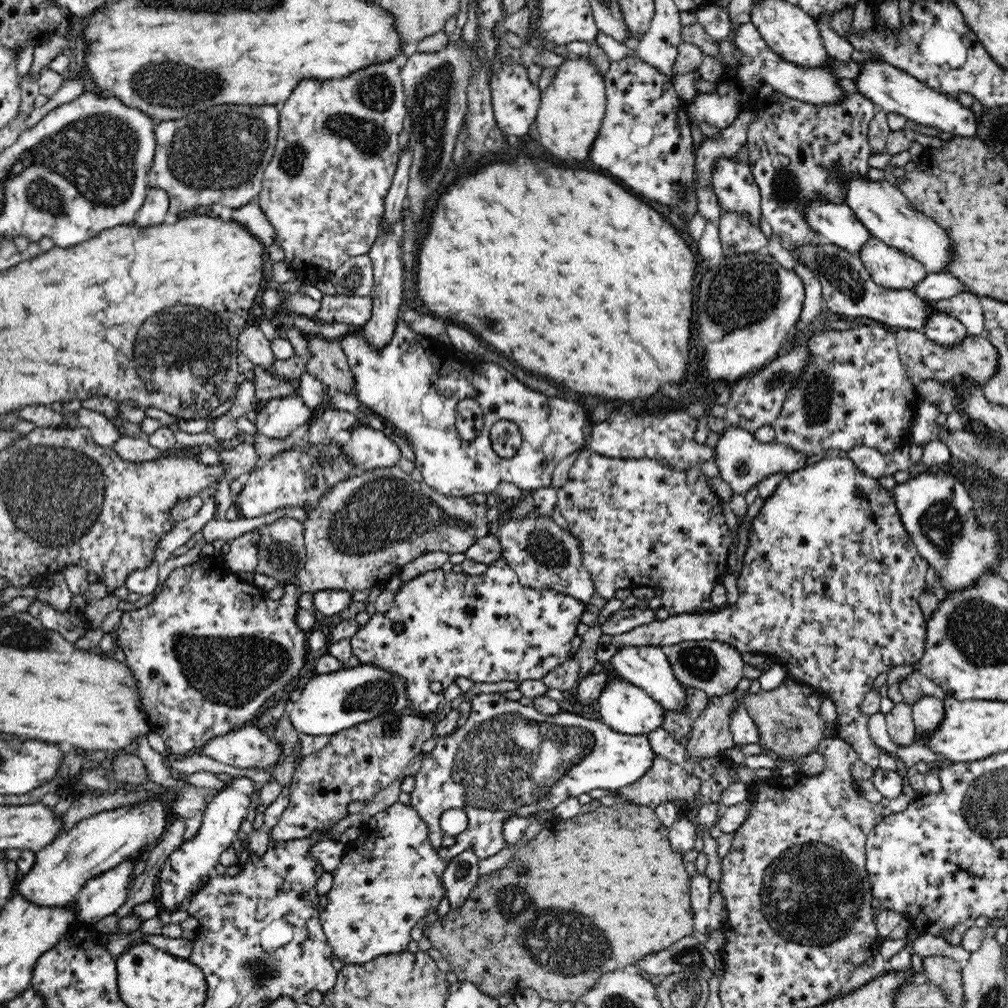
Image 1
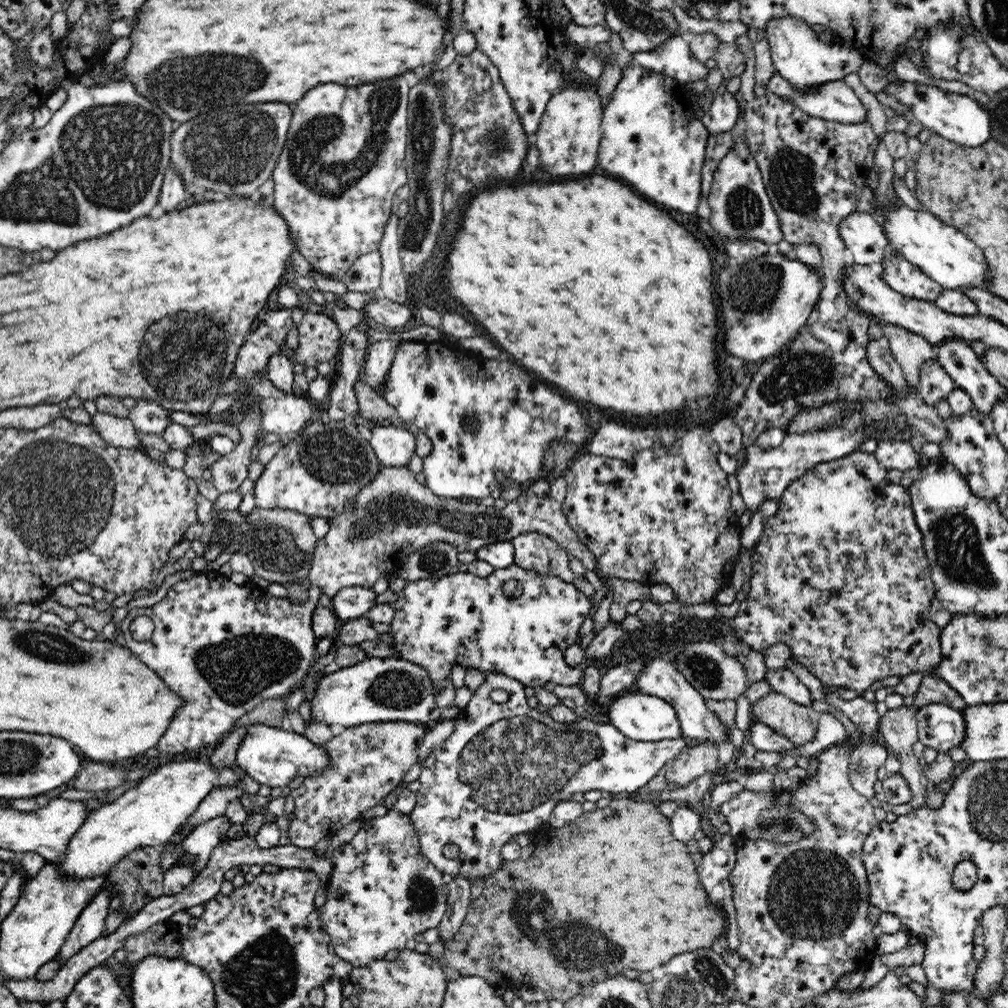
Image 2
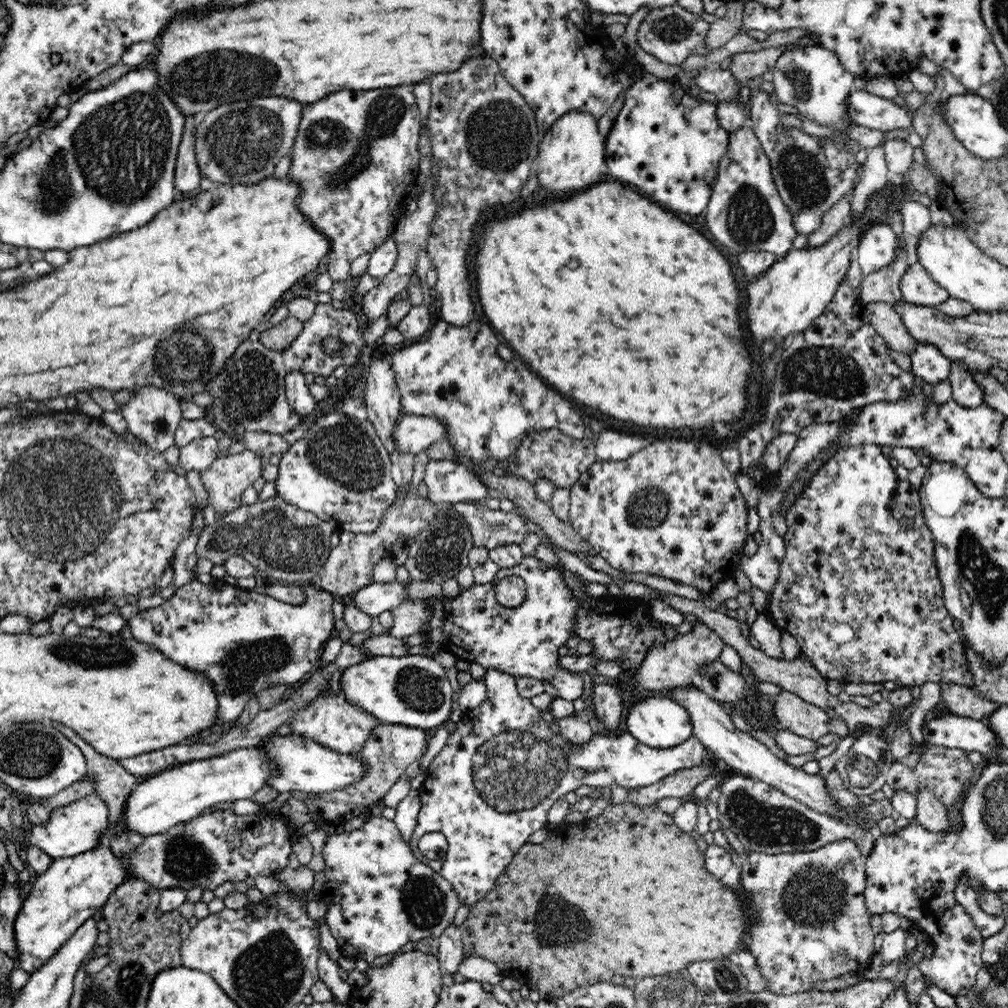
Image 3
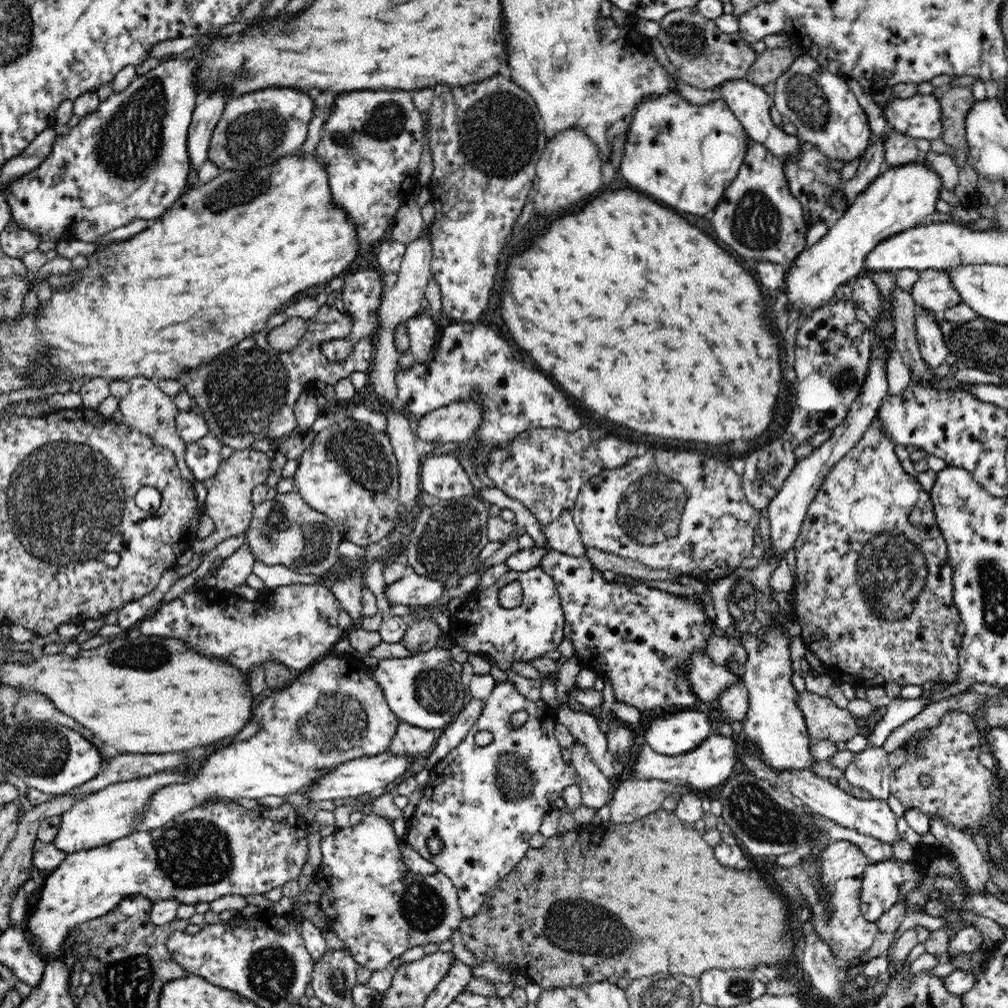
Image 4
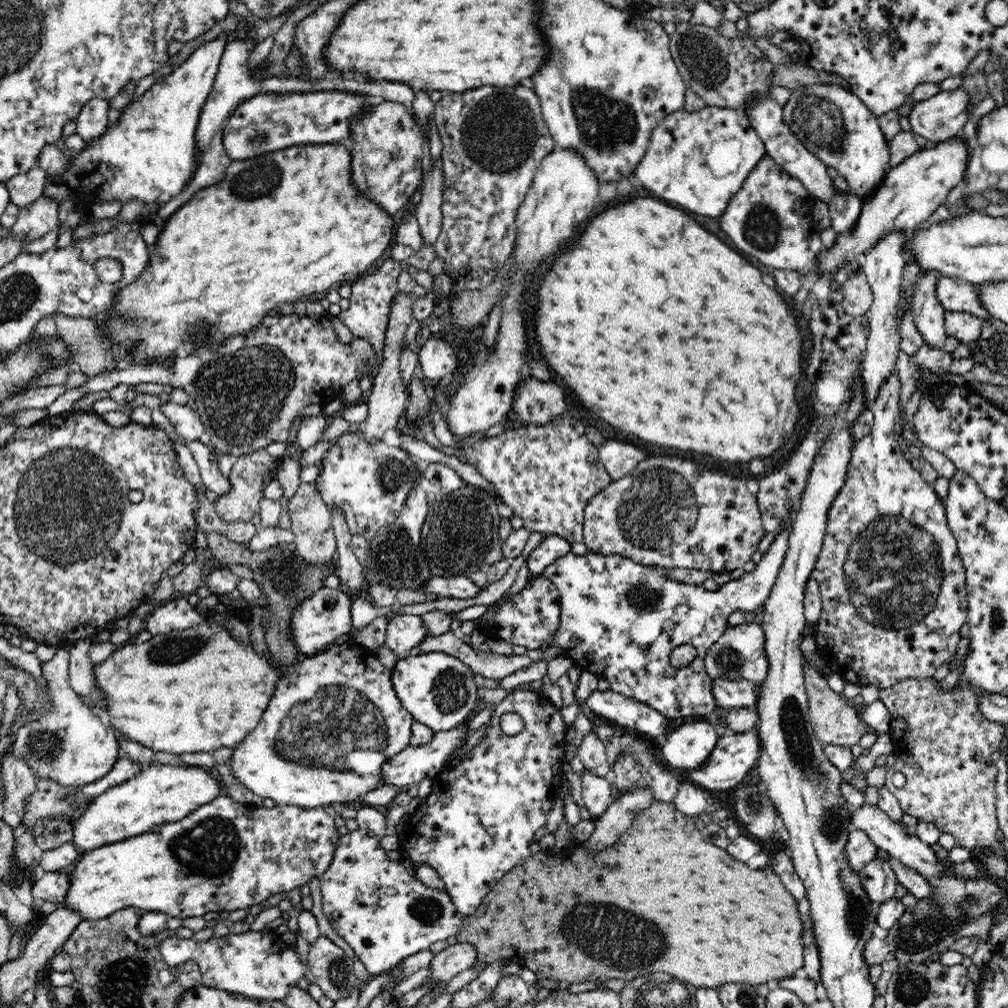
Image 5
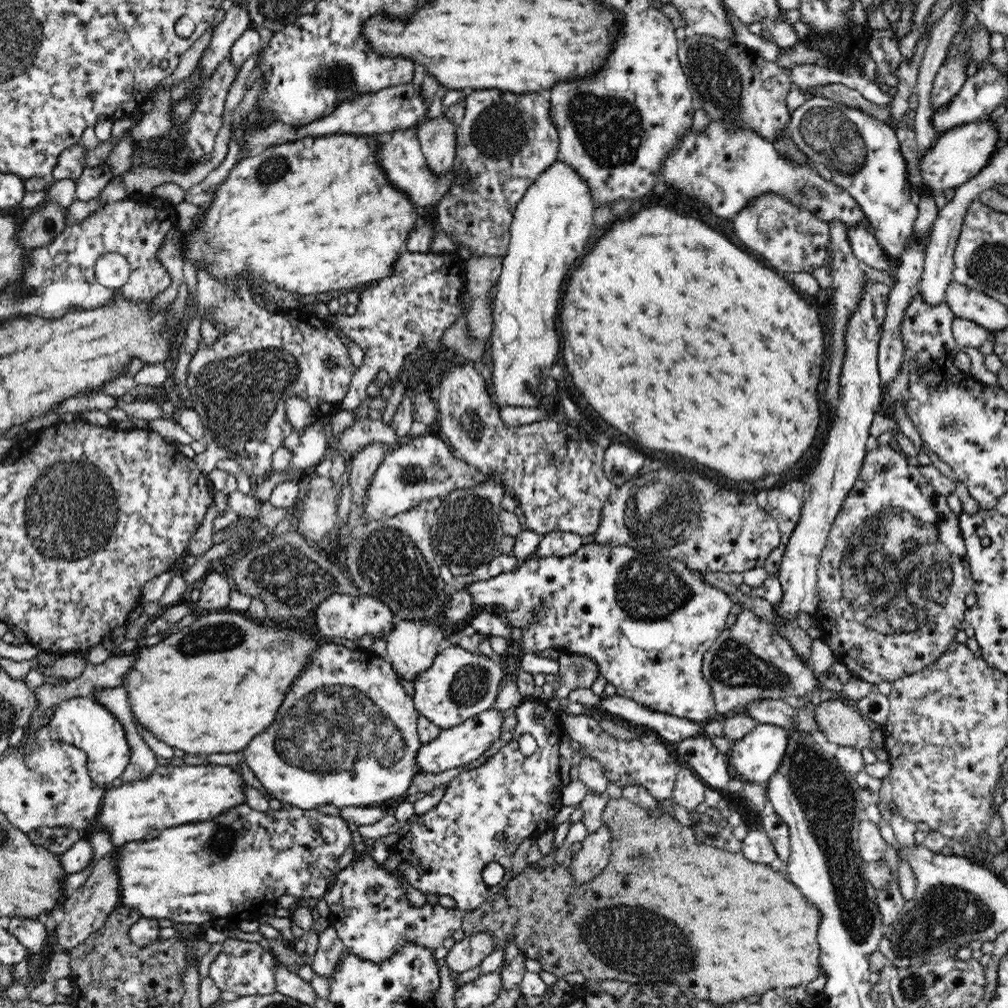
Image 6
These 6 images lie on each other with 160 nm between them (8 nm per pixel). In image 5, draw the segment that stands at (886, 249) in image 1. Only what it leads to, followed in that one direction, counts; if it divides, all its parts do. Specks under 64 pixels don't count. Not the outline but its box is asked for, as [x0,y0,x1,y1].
[936,277,991,319]

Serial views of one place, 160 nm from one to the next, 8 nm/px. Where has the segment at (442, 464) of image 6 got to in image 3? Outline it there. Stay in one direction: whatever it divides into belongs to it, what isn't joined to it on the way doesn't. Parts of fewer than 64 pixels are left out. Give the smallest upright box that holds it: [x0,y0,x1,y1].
[274,414,396,534]

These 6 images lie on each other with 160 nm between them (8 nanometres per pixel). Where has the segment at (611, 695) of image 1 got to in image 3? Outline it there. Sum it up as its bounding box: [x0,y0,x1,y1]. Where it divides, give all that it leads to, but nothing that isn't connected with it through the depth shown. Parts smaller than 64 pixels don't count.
[625,696,693,748]

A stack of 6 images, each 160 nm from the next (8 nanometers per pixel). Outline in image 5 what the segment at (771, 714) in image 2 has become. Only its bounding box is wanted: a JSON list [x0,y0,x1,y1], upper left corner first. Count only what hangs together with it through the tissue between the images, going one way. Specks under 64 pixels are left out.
[803,666,866,747]

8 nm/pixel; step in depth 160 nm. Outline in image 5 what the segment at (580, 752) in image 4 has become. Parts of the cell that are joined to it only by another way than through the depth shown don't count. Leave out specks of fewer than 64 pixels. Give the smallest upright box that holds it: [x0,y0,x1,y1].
[581,769,614,820]

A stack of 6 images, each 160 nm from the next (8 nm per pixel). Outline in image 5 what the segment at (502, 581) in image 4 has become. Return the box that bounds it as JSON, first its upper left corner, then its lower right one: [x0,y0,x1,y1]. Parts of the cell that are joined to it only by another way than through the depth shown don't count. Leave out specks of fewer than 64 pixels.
[474,573,561,650]

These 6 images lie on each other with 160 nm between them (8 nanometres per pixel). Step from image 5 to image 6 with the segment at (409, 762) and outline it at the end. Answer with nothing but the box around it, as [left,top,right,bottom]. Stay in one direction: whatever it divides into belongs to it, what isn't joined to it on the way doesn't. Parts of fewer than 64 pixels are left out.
[415,708,502,774]

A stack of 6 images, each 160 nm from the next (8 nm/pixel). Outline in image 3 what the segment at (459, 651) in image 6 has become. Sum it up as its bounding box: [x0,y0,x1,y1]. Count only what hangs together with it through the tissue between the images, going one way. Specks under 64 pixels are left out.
[339,656,452,729]

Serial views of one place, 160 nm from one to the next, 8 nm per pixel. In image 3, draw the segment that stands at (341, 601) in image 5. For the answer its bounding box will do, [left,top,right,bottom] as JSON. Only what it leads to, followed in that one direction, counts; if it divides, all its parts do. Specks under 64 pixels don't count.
[126,579,335,730]

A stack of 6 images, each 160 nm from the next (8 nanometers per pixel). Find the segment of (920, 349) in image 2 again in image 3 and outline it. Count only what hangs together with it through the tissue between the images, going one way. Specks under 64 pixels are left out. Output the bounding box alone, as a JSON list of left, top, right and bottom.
[865,302,918,357]

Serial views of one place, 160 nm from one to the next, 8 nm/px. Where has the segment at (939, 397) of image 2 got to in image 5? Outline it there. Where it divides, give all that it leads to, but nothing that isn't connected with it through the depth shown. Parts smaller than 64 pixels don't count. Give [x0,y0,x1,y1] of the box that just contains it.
[911,270,948,350]

